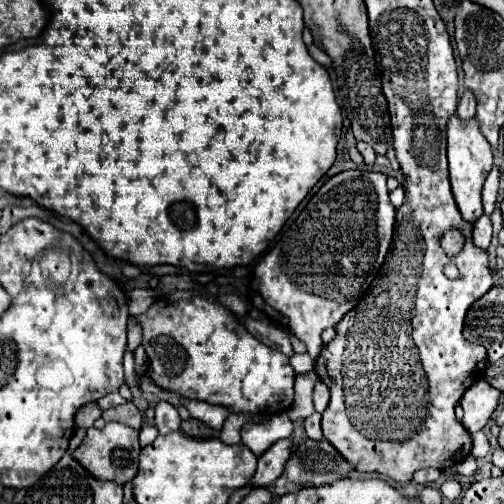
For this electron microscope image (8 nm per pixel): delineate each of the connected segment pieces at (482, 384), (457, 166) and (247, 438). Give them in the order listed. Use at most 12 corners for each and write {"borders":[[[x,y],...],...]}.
{"borders":[[[478,380],[460,400],[470,434],[488,424],[500,390]],[[448,122],[448,164],[456,204],[482,216],[492,150],[480,122]],[[286,414],[268,422],[246,424],[240,430],[242,444],[256,456],[268,446],[292,434]]]}

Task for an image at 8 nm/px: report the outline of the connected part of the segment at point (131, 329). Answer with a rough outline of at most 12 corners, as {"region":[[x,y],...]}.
{"region":[[136,320],[128,322],[128,350],[134,352],[142,342]]}

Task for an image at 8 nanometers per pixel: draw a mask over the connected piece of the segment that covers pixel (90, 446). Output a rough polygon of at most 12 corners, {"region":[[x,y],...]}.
{"region":[[90,428],[74,458],[98,480],[138,474],[140,430]]}

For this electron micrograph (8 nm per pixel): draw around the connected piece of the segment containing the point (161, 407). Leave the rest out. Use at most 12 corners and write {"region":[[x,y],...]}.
{"region":[[172,404],[154,406],[160,434],[180,428],[180,414]]}

